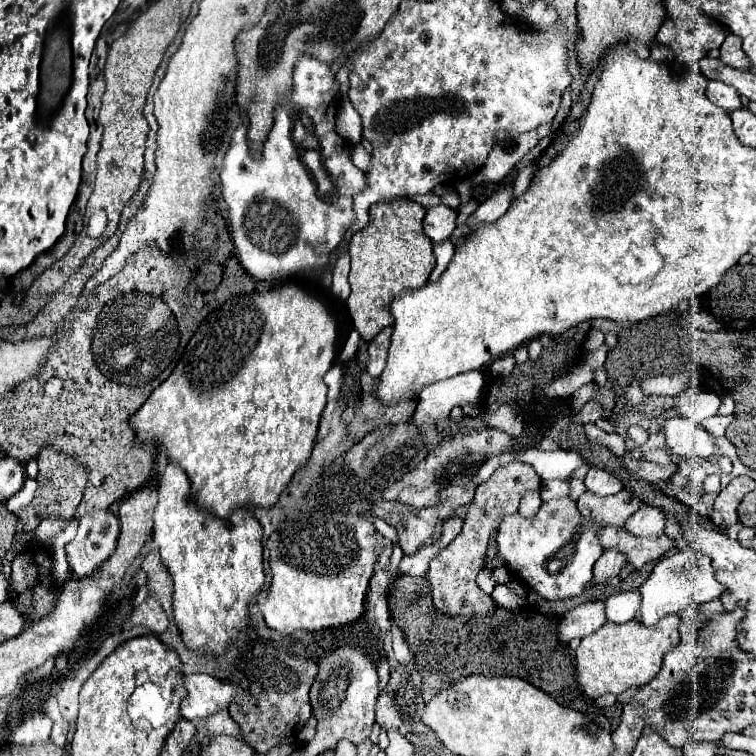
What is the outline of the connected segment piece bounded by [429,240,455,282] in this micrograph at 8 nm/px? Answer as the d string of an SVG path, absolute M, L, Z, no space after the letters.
M445 240L445 242L441 242L441 244L435 244L435 246L433 246L433 252L435 252L437 264L435 264L435 268L433 268L431 276L429 276L431 282L437 280L437 278L445 272L447 264L451 262L451 258L453 258L453 254L455 254L455 246L453 246L449 240Z

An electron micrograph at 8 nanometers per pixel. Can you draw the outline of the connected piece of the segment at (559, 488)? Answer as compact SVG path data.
M547 480L541 486L541 498L543 500L557 500L557 498L569 498L569 482L567 480Z

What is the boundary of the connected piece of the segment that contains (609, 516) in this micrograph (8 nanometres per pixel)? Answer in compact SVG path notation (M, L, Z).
M625 488L613 496L597 496L591 492L583 492L577 498L577 508L585 518L591 518L601 526L617 528L625 526L627 518L635 514L635 510L639 510L639 504L641 500Z

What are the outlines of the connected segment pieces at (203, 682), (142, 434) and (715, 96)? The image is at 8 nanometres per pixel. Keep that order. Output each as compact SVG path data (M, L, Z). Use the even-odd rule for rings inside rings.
M207 674L185 676L185 688L187 696L181 702L181 714L187 720L207 718L229 708L231 702L247 702L251 698L241 686L227 680L217 680Z
M283 284L283 286L279 286L275 290L269 290L269 292L247 294L241 300L233 302L231 306L225 304L221 310L213 312L199 326L199 330L189 340L189 344L185 348L185 354L183 354L181 362L177 364L177 368L171 372L171 376L163 384L159 384L155 388L155 392L151 392L147 402L129 418L129 424L135 430L137 440L153 442L153 444L163 446L167 456L169 456L169 460L179 464L185 470L185 474L191 480L191 498L205 512L213 514L215 518L223 518L223 516L227 518L237 508L257 508L257 506L269 508L269 506L273 506L277 502L279 494L291 482L291 478L297 472L297 468L303 466L309 460L309 456L311 456L311 450L313 450L313 444L315 444L315 436L317 436L319 418L321 418L321 412L325 408L327 384L323 382L323 376L333 366L335 338L337 338L337 326L335 326L333 316L325 308L325 304L321 300L317 300L315 296L307 294L305 290L297 288L295 284Z
M711 80L711 82L707 84L707 98L709 98L713 104L725 108L727 112L739 110L739 108L743 106L737 90L731 88L731 86L725 86L723 82L717 82L717 80Z

